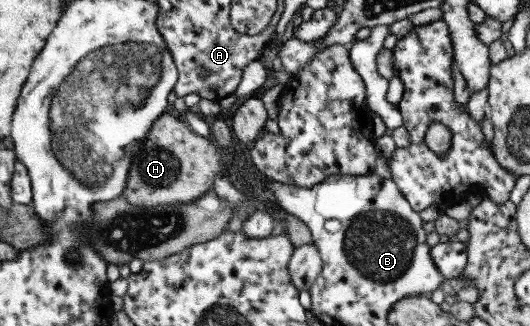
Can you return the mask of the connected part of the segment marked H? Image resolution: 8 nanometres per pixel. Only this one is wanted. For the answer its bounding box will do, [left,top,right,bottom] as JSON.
[119,111,224,208]

